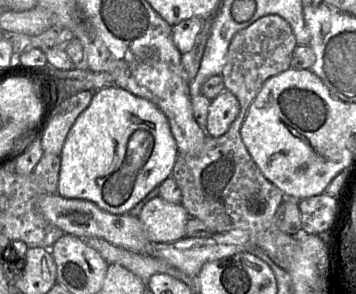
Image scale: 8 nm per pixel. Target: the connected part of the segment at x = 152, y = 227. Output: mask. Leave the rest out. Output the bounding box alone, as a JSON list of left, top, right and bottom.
[139,196,189,243]

